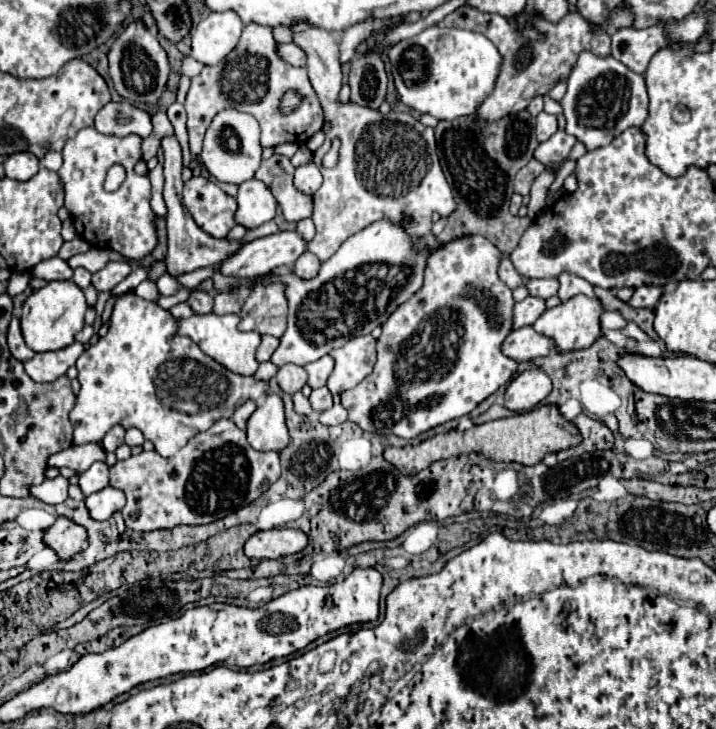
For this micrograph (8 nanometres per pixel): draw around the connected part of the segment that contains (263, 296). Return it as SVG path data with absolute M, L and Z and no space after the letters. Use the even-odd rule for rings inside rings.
M282 282L256 284L250 288L248 298L240 310L240 330L254 330L258 334L270 334L280 338L286 330L286 312L288 300L284 296Z

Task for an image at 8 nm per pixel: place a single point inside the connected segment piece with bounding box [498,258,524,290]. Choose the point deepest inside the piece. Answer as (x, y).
(507, 272)

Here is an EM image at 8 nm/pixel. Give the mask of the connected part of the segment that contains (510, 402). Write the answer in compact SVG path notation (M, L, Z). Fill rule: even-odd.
M528 368L520 372L516 378L512 378L506 386L504 406L512 412L528 412L536 404L540 404L550 394L550 390L550 378L538 368Z

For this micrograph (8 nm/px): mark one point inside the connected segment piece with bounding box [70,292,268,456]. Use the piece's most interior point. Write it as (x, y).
(142, 374)

